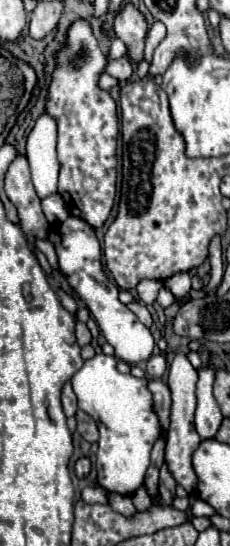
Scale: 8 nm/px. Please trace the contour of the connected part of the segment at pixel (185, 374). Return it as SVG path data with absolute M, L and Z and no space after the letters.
M178 352L170 364L168 370L168 386L172 392L172 406L170 406L170 430L168 430L168 440L166 440L166 464L176 478L176 482L188 492L196 492L198 476L192 468L192 452L200 444L200 436L194 430L194 410L196 410L196 382L198 382L198 372L186 358L186 354Z

